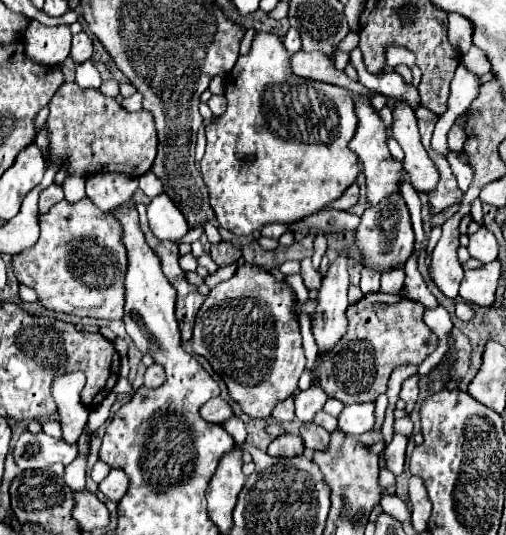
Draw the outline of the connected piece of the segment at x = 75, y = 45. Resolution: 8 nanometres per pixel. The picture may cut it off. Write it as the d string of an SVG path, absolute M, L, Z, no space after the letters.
M86 32L74 34L70 58L72 58L76 64L82 64L82 62L86 62L90 56L92 56L92 40L88 38L88 34L86 34Z

